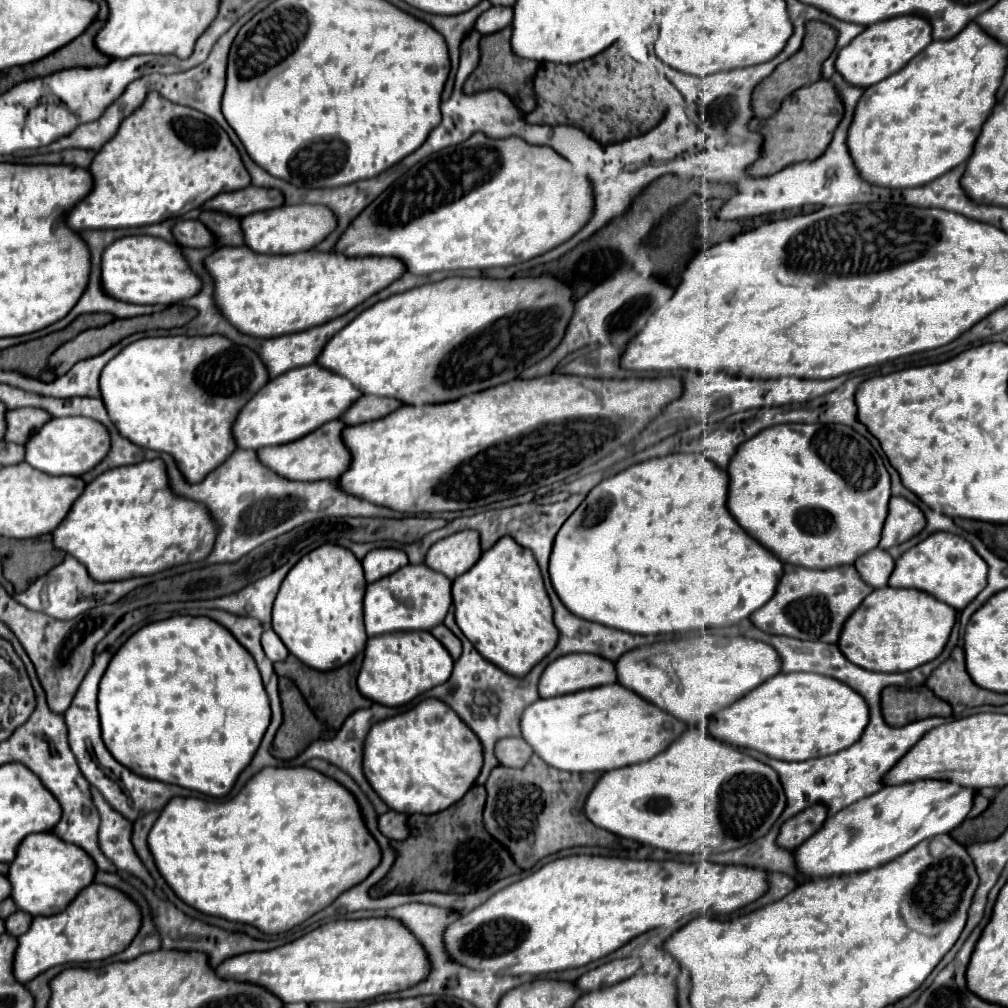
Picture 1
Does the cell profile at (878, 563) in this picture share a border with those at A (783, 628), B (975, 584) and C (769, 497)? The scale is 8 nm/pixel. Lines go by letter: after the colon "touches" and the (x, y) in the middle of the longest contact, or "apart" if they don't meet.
A: touches (861, 578)
B: touches (891, 572)
C: touches (864, 553)

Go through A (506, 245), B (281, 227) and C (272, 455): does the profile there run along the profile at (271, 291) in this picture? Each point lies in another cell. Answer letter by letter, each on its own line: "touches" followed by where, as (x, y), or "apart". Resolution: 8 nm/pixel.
A: touches (372, 255)
B: touches (276, 253)
C: apart

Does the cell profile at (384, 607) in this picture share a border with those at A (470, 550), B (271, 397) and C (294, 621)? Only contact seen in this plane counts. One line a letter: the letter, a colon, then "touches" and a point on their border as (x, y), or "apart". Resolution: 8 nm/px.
A: touches (438, 571)
B: apart
C: touches (363, 611)

